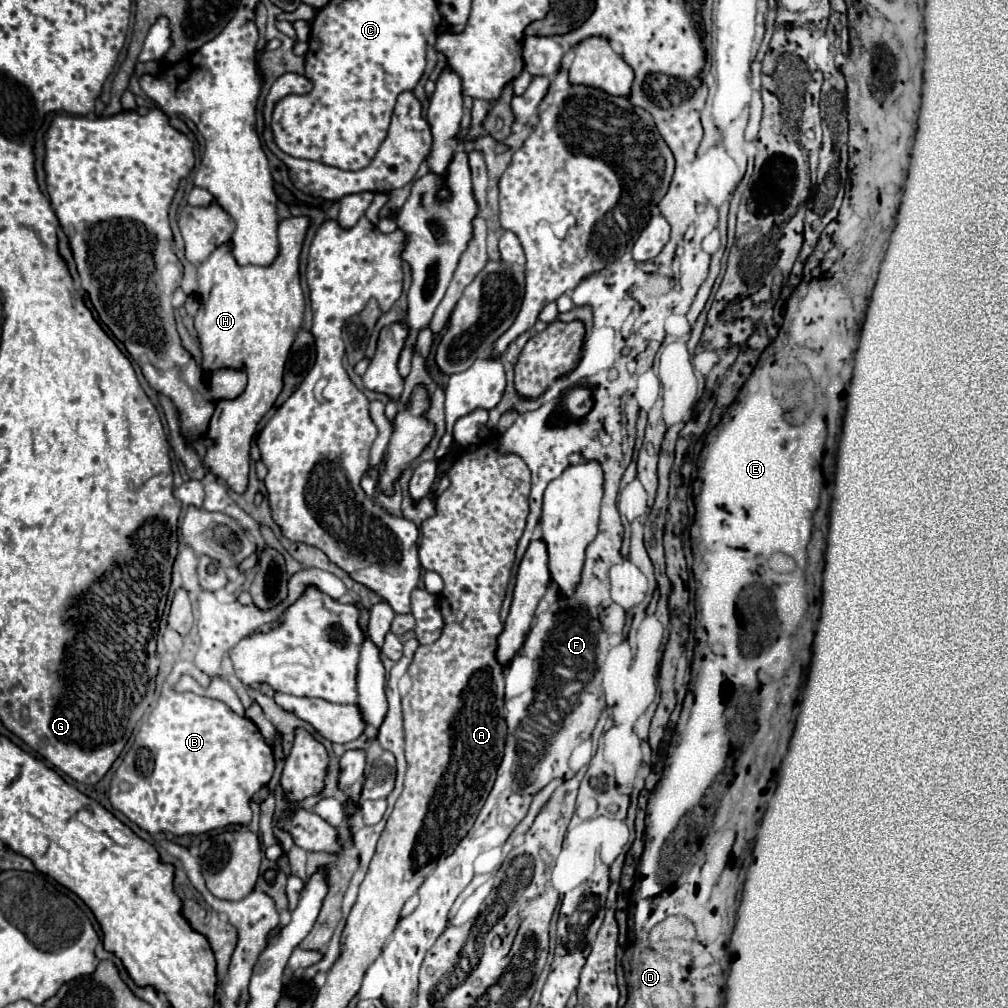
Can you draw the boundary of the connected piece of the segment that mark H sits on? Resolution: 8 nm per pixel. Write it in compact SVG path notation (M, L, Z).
M291 216L279 222L277 236L279 236L279 254L269 266L241 266L233 258L233 244L225 242L215 248L215 252L199 266L199 310L195 314L195 328L199 334L201 350L203 350L203 368L237 368L243 366L249 374L249 384L245 392L235 400L223 400L217 404L215 414L209 424L207 436L201 440L201 444L207 448L203 464L211 468L211 472L227 482L227 486L235 492L245 492L247 488L247 474L249 474L249 450L251 450L251 438L255 434L255 428L259 420L267 414L267 410L273 406L275 398L279 396L283 388L283 368L287 362L289 348L295 340L295 334L299 332L299 326L303 322L303 310L305 310L305 298L299 284L299 254L301 246L307 234L307 228L311 224L309 216Z

